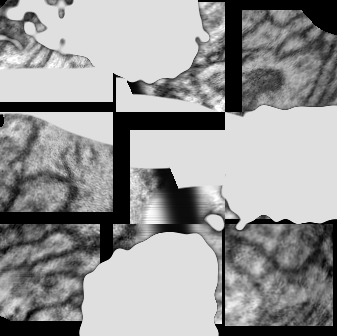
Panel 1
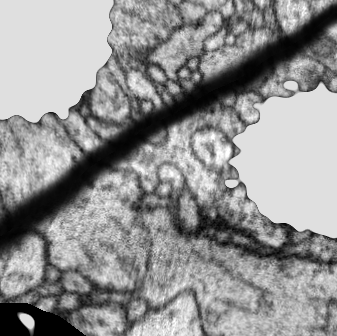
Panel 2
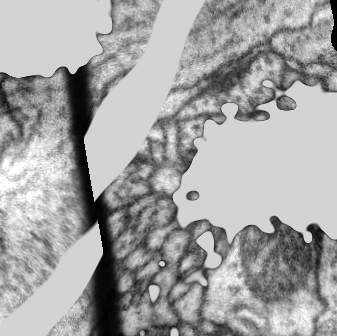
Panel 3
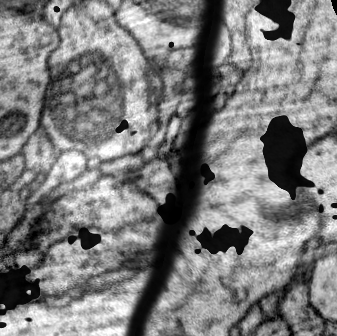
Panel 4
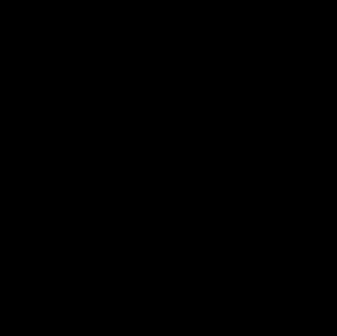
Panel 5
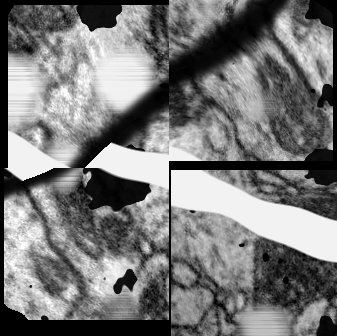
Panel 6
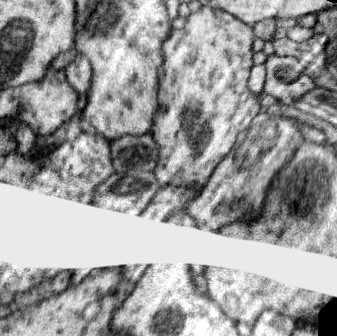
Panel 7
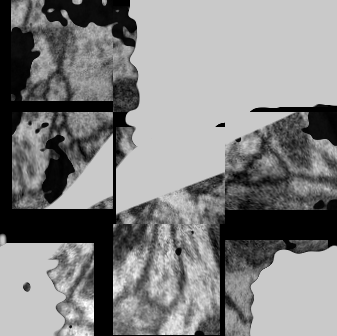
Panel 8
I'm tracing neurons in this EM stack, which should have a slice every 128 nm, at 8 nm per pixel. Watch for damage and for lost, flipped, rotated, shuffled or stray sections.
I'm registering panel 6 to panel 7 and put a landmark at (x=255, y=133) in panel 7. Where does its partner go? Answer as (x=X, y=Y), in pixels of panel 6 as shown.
(x=125, y=234)

